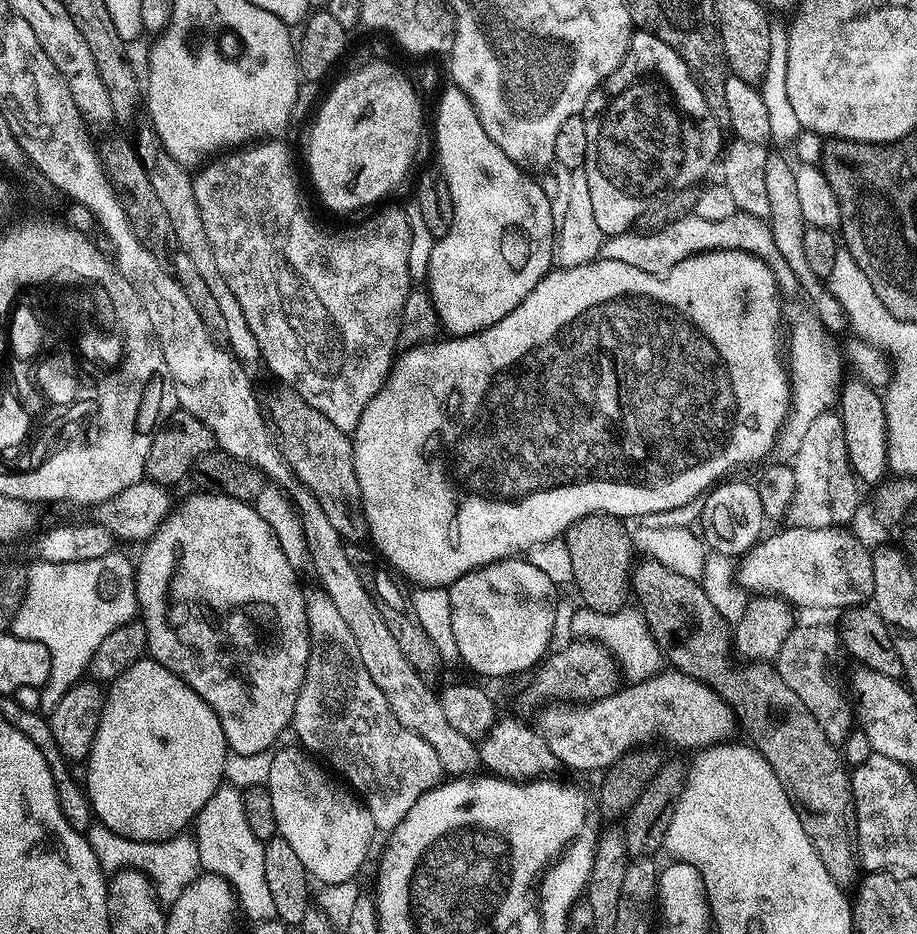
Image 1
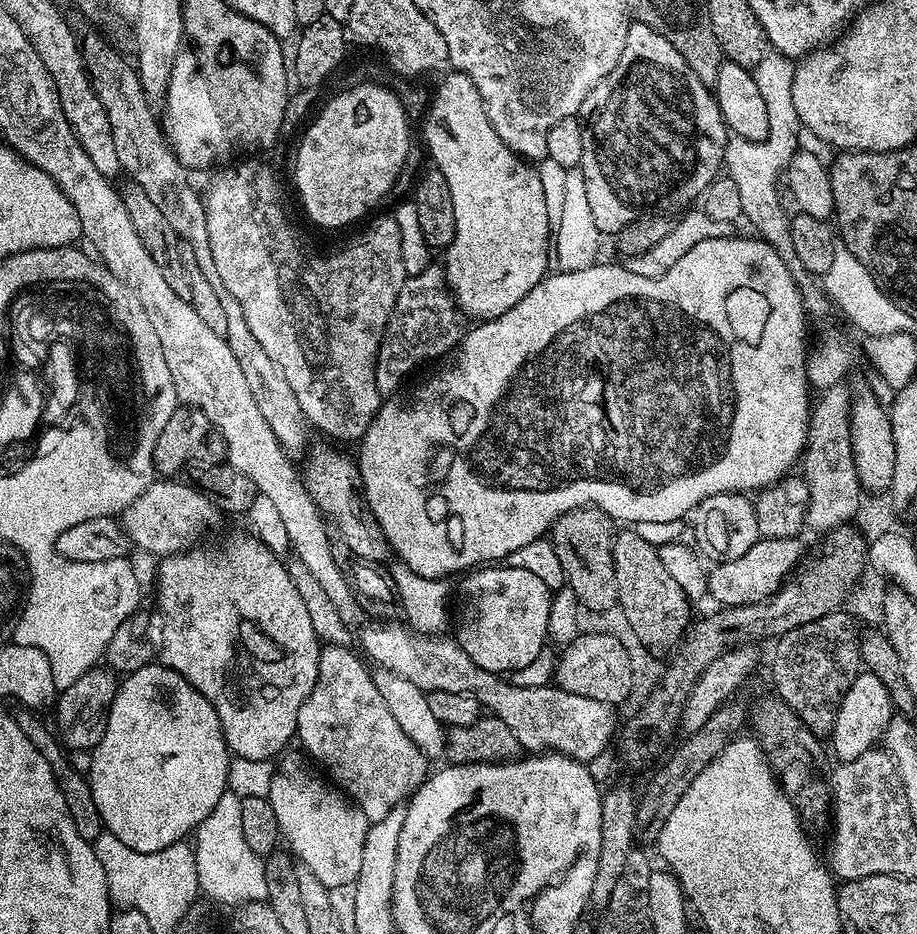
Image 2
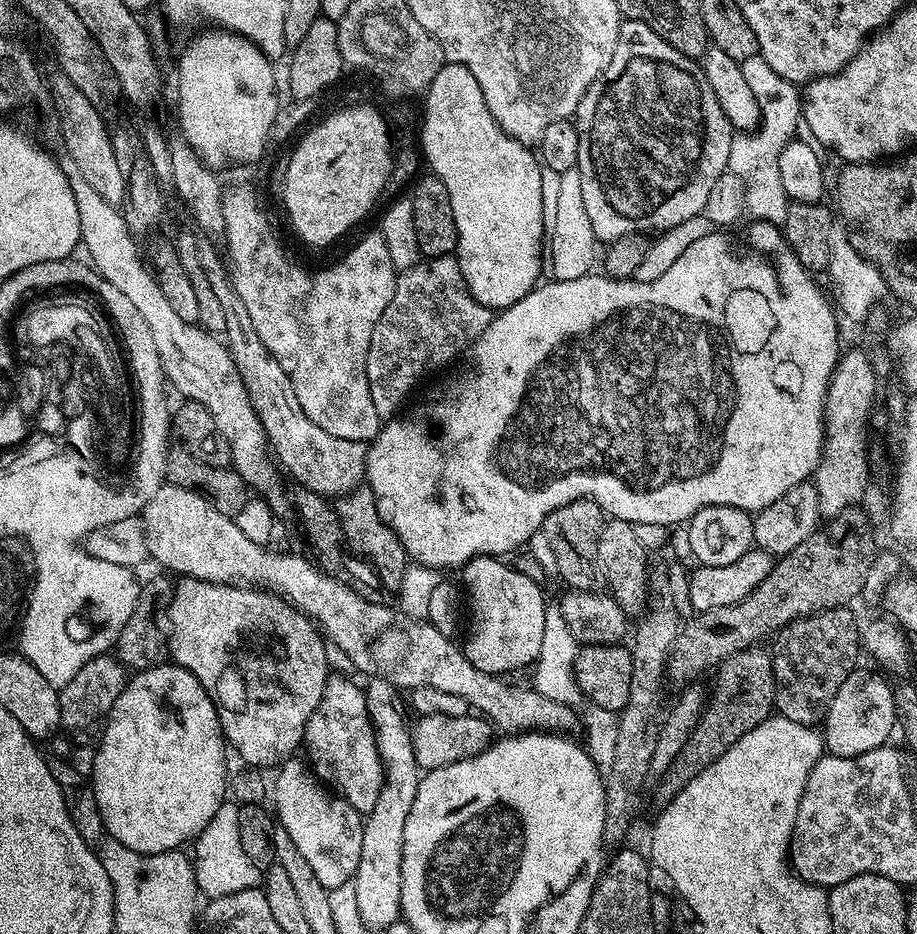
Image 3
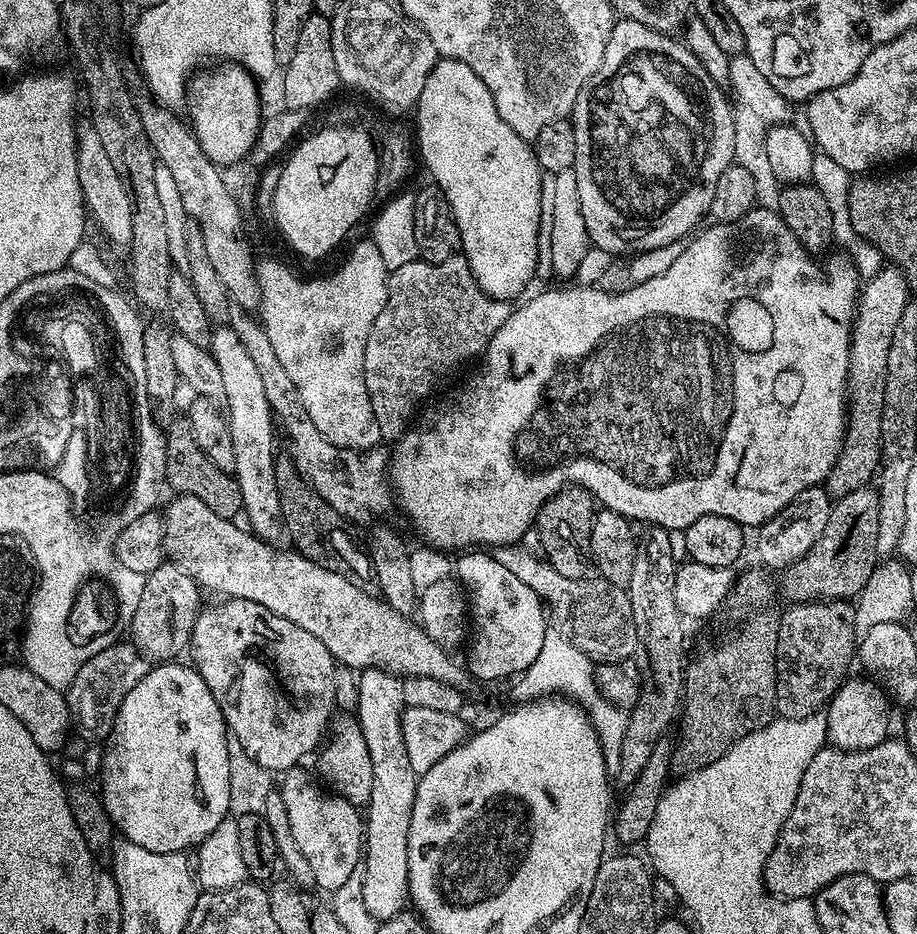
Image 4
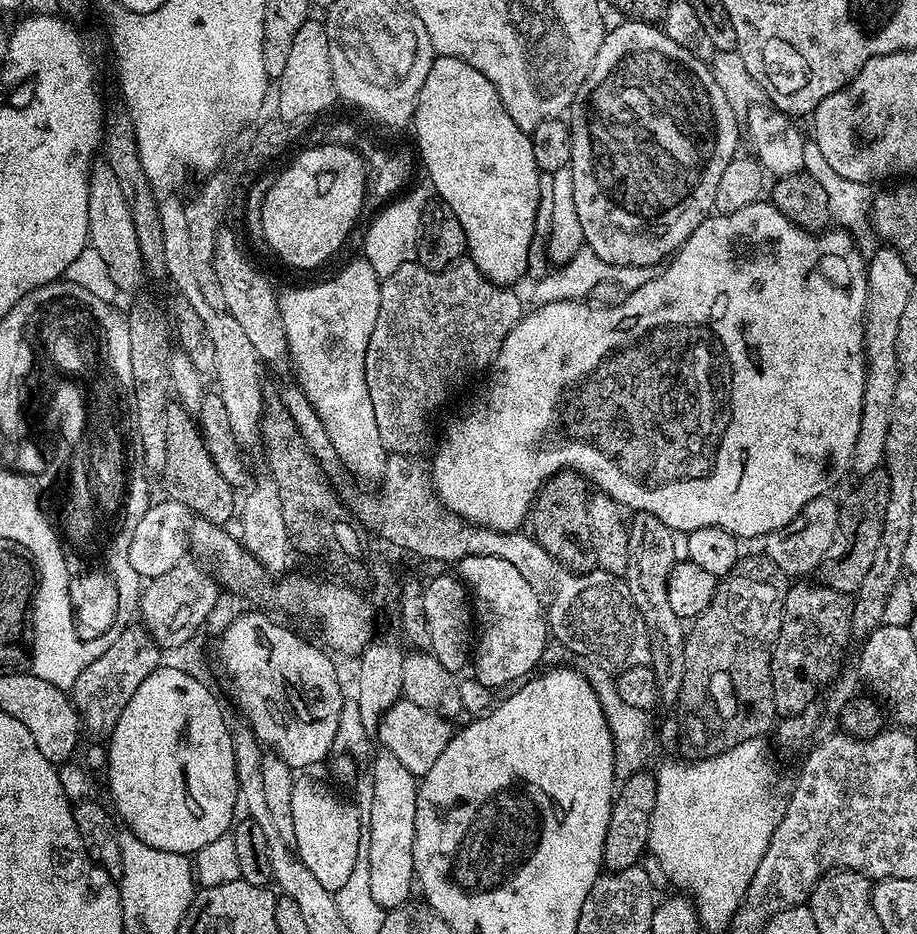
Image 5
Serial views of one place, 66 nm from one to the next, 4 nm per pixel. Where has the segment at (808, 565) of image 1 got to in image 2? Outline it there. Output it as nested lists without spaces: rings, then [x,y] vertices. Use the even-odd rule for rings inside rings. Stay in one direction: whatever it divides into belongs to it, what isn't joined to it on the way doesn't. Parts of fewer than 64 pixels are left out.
[[[774,538],[757,540],[742,558],[721,560],[707,573],[708,594],[713,597],[717,605],[725,608],[742,606],[743,604],[762,604],[769,596],[776,592],[797,569],[806,548],[800,545],[796,538]]]

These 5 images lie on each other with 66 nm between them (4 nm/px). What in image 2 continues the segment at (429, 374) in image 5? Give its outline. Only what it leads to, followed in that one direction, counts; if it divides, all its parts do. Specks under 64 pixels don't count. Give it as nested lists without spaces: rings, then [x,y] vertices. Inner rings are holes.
[[[429,263],[426,270],[409,276],[404,281],[402,290],[398,290],[398,302],[394,302],[394,310],[390,314],[376,355],[376,385],[381,397],[388,398],[399,393],[400,383],[419,364],[447,357],[459,344],[465,331],[465,317],[448,290],[448,280],[439,263]]]

